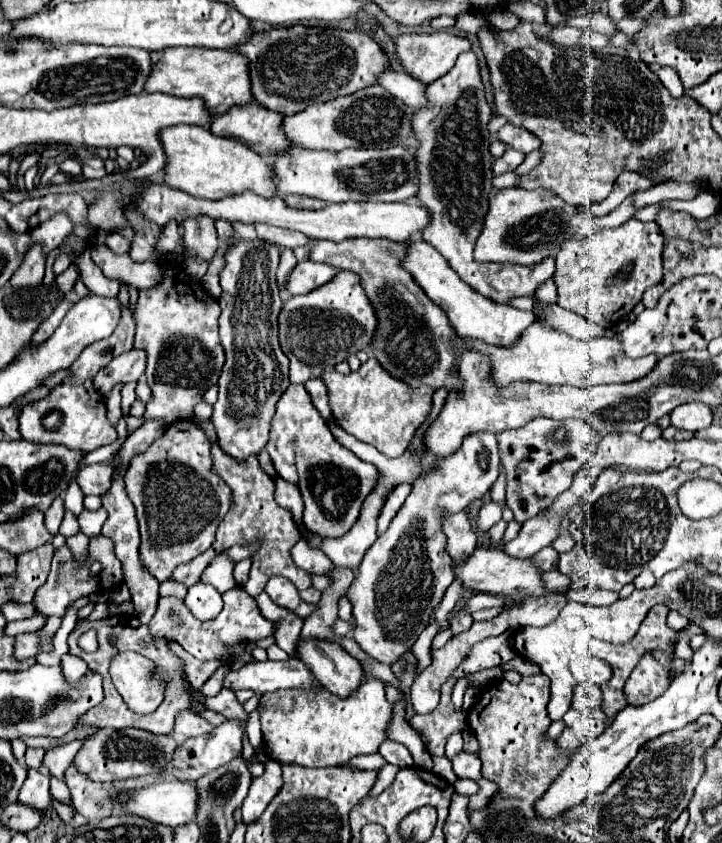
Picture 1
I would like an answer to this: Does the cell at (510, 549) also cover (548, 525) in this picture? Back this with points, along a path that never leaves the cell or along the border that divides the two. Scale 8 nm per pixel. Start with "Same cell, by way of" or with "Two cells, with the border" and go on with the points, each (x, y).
Same cell, by way of (522, 543)

